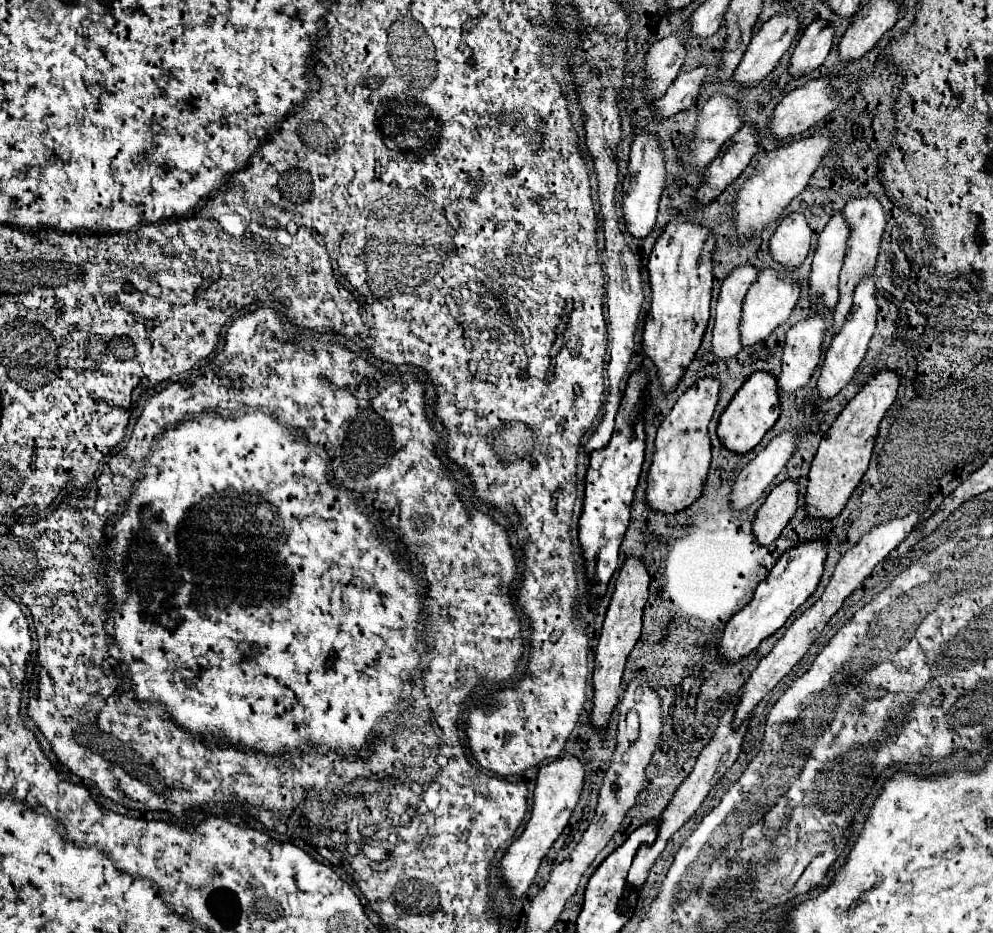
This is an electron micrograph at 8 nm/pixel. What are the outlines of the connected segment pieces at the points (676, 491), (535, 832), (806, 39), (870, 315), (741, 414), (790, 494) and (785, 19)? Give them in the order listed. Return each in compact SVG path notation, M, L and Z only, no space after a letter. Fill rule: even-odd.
M713 376L697 380L679 396L671 414L661 422L647 478L647 500L653 510L677 512L691 506L701 496L701 486L711 462L711 440L707 428L719 400L719 390L721 382Z
M567 754L563 758L553 760L551 764L541 766L539 776L537 776L537 786L535 786L531 818L529 818L523 834L509 846L507 854L501 860L501 876L511 886L515 896L523 896L527 892L543 856L553 846L553 842L559 838L563 828L567 826L571 812L579 802L579 796L583 790L583 780L585 780L583 762L573 754Z
M827 20L811 22L805 28L805 32L791 56L789 72L793 76L801 76L801 74L809 74L817 66L821 66L831 50L833 34L835 34L835 28Z
M869 274L865 276L865 280L861 280L855 288L855 298L853 298L853 308L847 314L847 320L843 324L843 328L839 330L839 334L833 338L831 348L825 354L825 362L821 366L821 378L819 378L819 394L821 398L831 398L835 396L839 390L843 390L847 386L847 382L853 378L855 370L859 368L865 352L867 352L867 344L875 332L875 320L877 320L877 298L875 298L875 276Z
M755 372L739 388L735 398L729 402L729 406L721 414L717 436L727 448L733 448L733 452L745 454L761 442L761 438L765 436L769 428L773 428L779 414L781 414L781 400L779 400L779 388L777 388L775 376L771 372Z
M785 480L769 492L765 504L757 512L757 520L753 522L753 532L759 544L767 546L779 538L785 524L789 524L797 512L797 498L799 484L795 480Z
M787 10L767 20L761 30L751 38L743 60L735 70L735 78L741 86L755 86L761 82L789 50L793 38L799 32L797 10Z

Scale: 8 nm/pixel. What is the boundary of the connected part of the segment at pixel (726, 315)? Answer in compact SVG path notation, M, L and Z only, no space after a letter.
M751 264L733 268L733 272L723 280L721 294L715 308L715 328L713 328L713 352L719 358L731 358L741 350L741 308L749 286L757 280L759 270Z

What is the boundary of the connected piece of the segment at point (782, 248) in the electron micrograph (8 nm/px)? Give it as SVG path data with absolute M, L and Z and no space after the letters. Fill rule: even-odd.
M791 212L781 220L775 234L771 236L771 254L777 262L785 264L787 270L795 270L803 264L809 254L811 228L801 212Z

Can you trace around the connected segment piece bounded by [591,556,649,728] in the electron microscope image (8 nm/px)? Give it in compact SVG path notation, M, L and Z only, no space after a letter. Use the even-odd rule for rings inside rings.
M629 556L619 570L619 578L615 582L615 592L603 622L603 630L599 636L599 644L595 650L595 672L593 672L593 688L595 688L595 702L591 710L591 722L599 728L605 728L609 716L619 700L621 690L621 676L625 668L625 660L633 650L639 634L641 634L641 616L649 596L649 572L647 566L639 556Z

